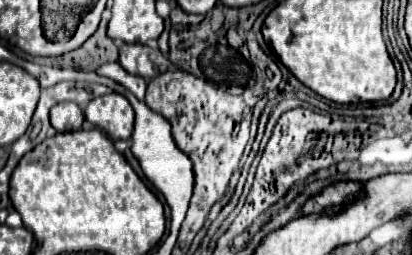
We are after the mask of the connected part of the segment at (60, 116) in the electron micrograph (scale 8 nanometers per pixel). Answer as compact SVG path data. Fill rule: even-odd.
M57 103L51 109L51 125L59 133L81 129L81 123L83 121L85 121L83 111L75 103Z

